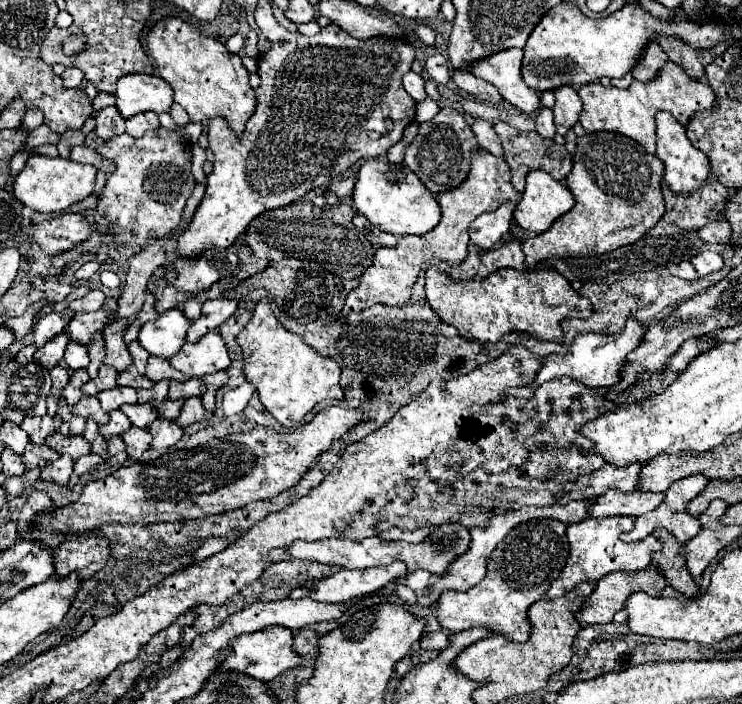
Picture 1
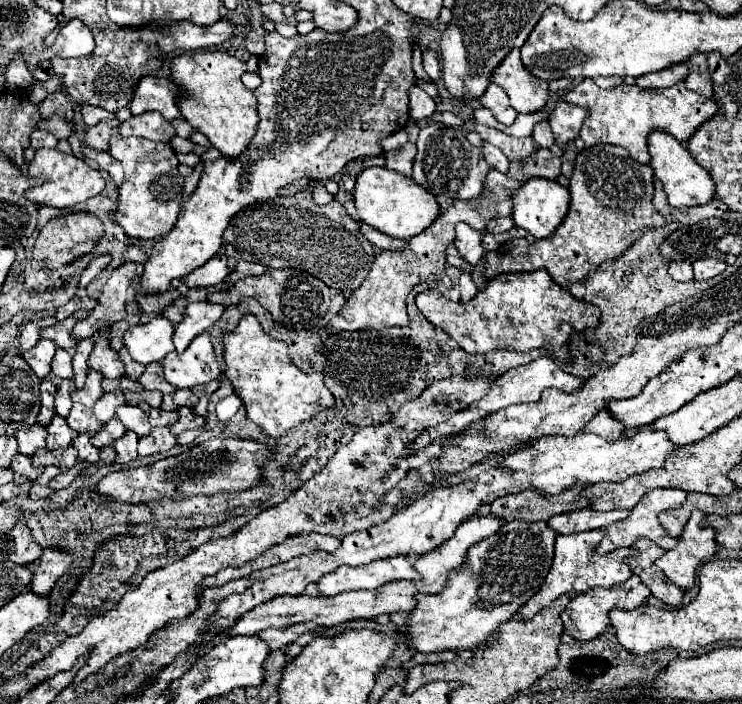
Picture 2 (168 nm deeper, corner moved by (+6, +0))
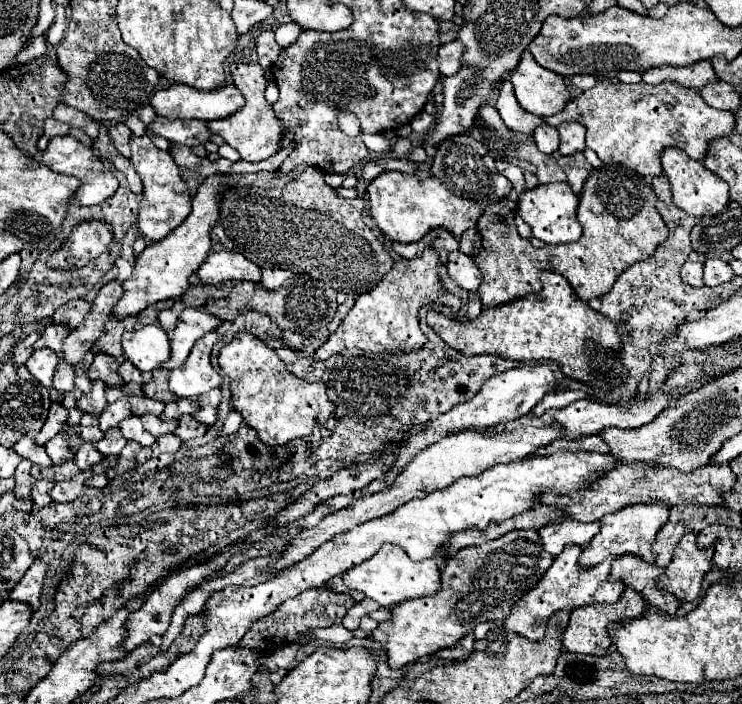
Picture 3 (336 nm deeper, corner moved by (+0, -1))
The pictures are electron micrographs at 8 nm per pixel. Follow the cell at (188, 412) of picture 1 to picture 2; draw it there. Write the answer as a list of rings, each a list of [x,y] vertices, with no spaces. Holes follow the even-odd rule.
[[[179,408],[179,420],[171,426],[171,432],[175,436],[179,436],[185,430],[195,430],[201,428],[205,424],[205,420],[201,416],[197,416],[191,408]]]

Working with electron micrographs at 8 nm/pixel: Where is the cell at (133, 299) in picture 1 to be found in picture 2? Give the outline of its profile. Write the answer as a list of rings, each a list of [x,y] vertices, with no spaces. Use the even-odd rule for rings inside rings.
[[[125,262],[119,268],[113,270],[111,278],[105,282],[101,296],[97,298],[97,306],[89,312],[87,318],[79,320],[75,328],[71,330],[71,338],[75,342],[83,338],[91,338],[97,330],[107,328],[115,322],[121,322],[125,318],[125,304],[127,304],[127,288],[131,286],[131,280],[135,276],[135,264]]]

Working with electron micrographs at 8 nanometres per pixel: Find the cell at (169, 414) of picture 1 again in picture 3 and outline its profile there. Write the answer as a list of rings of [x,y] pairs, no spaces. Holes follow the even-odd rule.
[[[145,413],[145,415],[141,417],[141,421],[143,421],[143,427],[145,427],[147,431],[151,431],[155,437],[159,437],[159,435],[163,435],[163,433],[173,433],[175,427],[179,425],[177,419],[167,419],[167,421],[163,421],[163,419],[159,419],[159,417],[151,415],[151,413]]]

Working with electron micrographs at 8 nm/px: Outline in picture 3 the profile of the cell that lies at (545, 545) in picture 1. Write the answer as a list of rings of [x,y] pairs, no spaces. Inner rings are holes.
[[[515,529],[483,545],[465,547],[447,561],[439,593],[395,605],[391,609],[393,617],[379,623],[371,639],[383,643],[391,669],[399,669],[417,657],[433,655],[445,647],[455,647],[479,623],[507,619],[513,603],[543,579],[553,559],[553,555],[543,551],[539,533],[523,529]]]

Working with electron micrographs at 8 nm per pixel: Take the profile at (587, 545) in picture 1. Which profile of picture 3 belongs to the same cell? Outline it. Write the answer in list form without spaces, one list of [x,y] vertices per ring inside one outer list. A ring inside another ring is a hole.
[[[565,547],[563,553],[559,553],[549,567],[549,571],[543,575],[541,583],[531,589],[527,595],[523,595],[515,607],[511,607],[511,615],[505,619],[505,627],[509,631],[515,631],[531,641],[543,639],[545,635],[545,625],[549,617],[559,611],[559,609],[569,609],[573,611],[575,607],[581,605],[591,605],[591,603],[615,603],[625,591],[623,583],[619,581],[609,581],[609,571],[611,571],[611,561],[613,557],[605,559],[599,565],[593,567],[581,567],[579,565],[579,555],[583,553],[583,547]]]

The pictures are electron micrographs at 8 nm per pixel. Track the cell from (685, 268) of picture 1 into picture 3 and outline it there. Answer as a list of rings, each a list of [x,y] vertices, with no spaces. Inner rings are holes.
[[[687,259],[681,267],[681,279],[687,285],[703,287],[703,263],[699,259]]]

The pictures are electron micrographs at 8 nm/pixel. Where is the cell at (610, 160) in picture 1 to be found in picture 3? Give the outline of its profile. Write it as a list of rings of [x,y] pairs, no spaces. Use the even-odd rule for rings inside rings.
[[[603,165],[593,169],[579,199],[577,219],[583,227],[581,239],[565,245],[545,245],[541,249],[535,249],[529,239],[523,239],[517,233],[513,221],[513,211],[517,209],[515,201],[499,201],[483,211],[477,223],[477,229],[483,237],[483,249],[475,257],[475,263],[483,273],[479,295],[485,307],[495,307],[537,293],[541,289],[539,273],[545,269],[563,275],[583,301],[601,297],[613,287],[623,269],[651,257],[657,245],[667,239],[669,229],[655,209],[657,197],[653,187],[629,167]]]

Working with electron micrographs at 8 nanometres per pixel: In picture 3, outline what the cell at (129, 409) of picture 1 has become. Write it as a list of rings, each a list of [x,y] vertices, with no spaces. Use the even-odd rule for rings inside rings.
[[[131,415],[131,417],[123,419],[123,423],[119,425],[119,429],[121,429],[121,433],[123,433],[125,439],[133,439],[133,441],[145,445],[145,447],[155,443],[155,437],[153,437],[149,431],[143,429],[141,417],[137,417],[137,415]]]

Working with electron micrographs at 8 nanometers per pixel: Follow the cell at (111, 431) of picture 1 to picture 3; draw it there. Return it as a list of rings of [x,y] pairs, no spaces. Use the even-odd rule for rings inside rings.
[[[115,427],[115,429],[107,431],[101,441],[95,443],[95,449],[97,449],[99,453],[103,453],[103,455],[119,455],[121,449],[125,447],[125,443],[127,443],[127,441],[123,439],[121,431]]]

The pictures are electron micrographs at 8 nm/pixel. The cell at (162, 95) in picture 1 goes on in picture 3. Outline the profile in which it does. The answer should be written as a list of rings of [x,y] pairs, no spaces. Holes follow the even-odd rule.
[[[173,83],[165,89],[155,91],[151,97],[151,107],[155,109],[157,115],[167,117],[167,119],[181,119],[181,121],[223,119],[227,115],[233,115],[239,107],[243,107],[243,103],[245,103],[243,95],[233,85],[225,85],[225,87],[219,87],[215,91],[199,91],[199,89],[193,89],[191,85]]]

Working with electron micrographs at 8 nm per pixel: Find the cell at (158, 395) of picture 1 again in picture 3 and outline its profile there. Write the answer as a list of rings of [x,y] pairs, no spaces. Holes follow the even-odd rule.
[[[131,395],[129,397],[129,403],[131,403],[131,409],[135,415],[145,415],[145,413],[153,413],[153,415],[161,415],[163,413],[163,407],[159,401],[155,399],[147,399],[147,397],[137,397],[137,395]]]

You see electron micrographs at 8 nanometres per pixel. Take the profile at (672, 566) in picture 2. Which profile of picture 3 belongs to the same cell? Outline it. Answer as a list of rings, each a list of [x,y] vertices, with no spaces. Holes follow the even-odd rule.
[[[685,533],[675,549],[675,557],[673,561],[665,567],[665,573],[659,575],[659,587],[663,587],[665,591],[673,593],[677,599],[681,601],[695,601],[701,593],[701,581],[705,577],[705,573],[711,569],[711,557],[713,557],[713,549],[711,547],[705,547],[705,549],[699,549],[695,545],[695,539],[697,539],[697,533]]]

